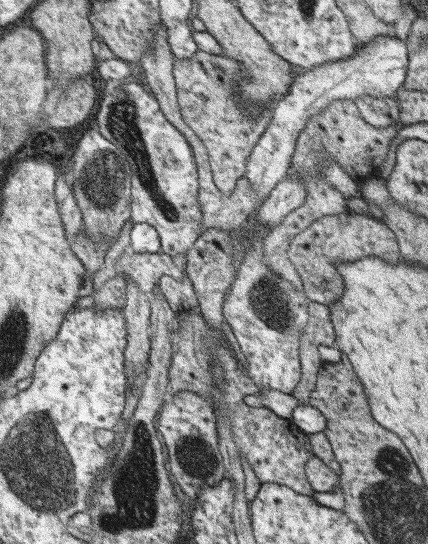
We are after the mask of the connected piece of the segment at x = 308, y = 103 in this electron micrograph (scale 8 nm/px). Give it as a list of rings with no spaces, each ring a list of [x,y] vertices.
[[[377,36],[369,43],[358,45],[355,55],[349,56],[343,61],[332,61],[331,63],[322,63],[318,67],[312,67],[310,70],[296,71],[288,90],[280,100],[276,101],[271,109],[271,119],[266,125],[259,142],[251,148],[249,158],[245,159],[245,174],[252,185],[252,190],[262,199],[268,196],[268,193],[278,185],[279,182],[288,175],[290,170],[290,158],[295,154],[295,143],[300,132],[304,130],[311,116],[316,112],[324,111],[333,100],[354,100],[359,96],[374,96],[376,98],[394,98],[395,92],[401,88],[404,82],[404,72],[406,70],[406,45],[404,41],[391,36]]]

